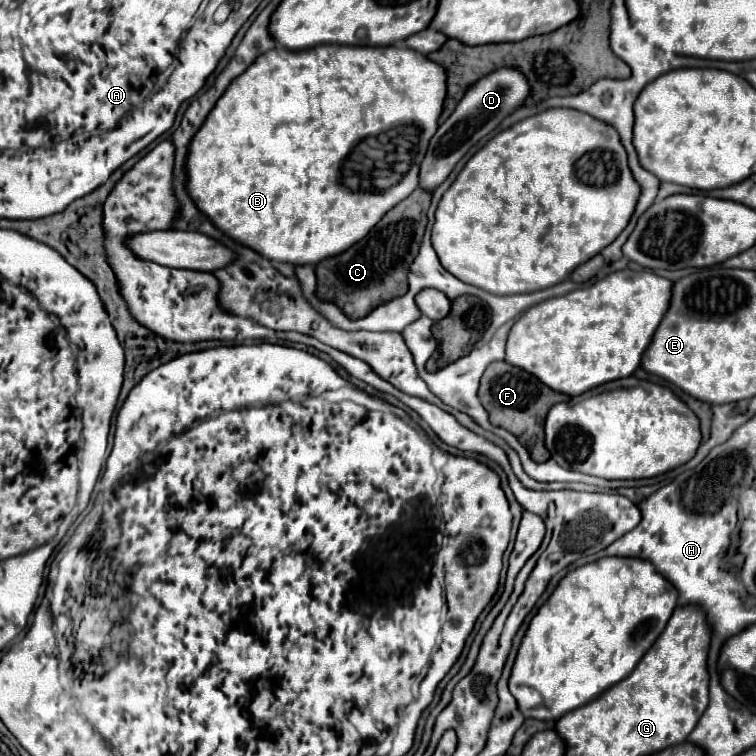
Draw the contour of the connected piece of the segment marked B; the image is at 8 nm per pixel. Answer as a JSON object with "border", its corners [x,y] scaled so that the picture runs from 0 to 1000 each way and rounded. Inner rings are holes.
{"border":[[[422,60],[406,67],[380,67],[380,65],[358,65],[348,70],[316,104],[308,104],[284,142],[276,147],[274,157],[263,168],[261,179],[255,179],[247,208],[245,208],[245,250],[261,276],[271,282],[279,295],[295,306],[308,319],[337,329],[343,337],[353,337],[353,343],[385,351],[419,351],[422,345],[454,335],[464,321],[472,321],[485,311],[501,290],[522,274],[522,269],[533,266],[544,253],[552,250],[554,216],[565,200],[567,184],[578,173],[578,160],[586,147],[586,131],[591,126],[589,115],[589,91],[562,73],[530,62],[462,62],[462,60]]]}

